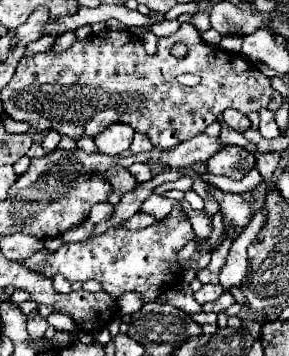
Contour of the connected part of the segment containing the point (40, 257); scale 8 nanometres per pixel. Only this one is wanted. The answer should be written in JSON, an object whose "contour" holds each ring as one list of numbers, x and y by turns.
{"contour":[[174,206,170,216,164,222,156,222,144,230,122,230,122,228,110,228,104,234,90,238,82,244,62,244,58,250,38,250,30,254,22,264,24,268,54,278,56,274,62,274,70,282,84,282,84,280,98,280,112,298,122,296,124,292,140,292,148,302,152,302,160,292,164,292,168,286,176,284,180,280,180,274,184,268,178,266,176,254,184,248,184,244,194,238,190,222,184,218,184,212,180,206]]}

